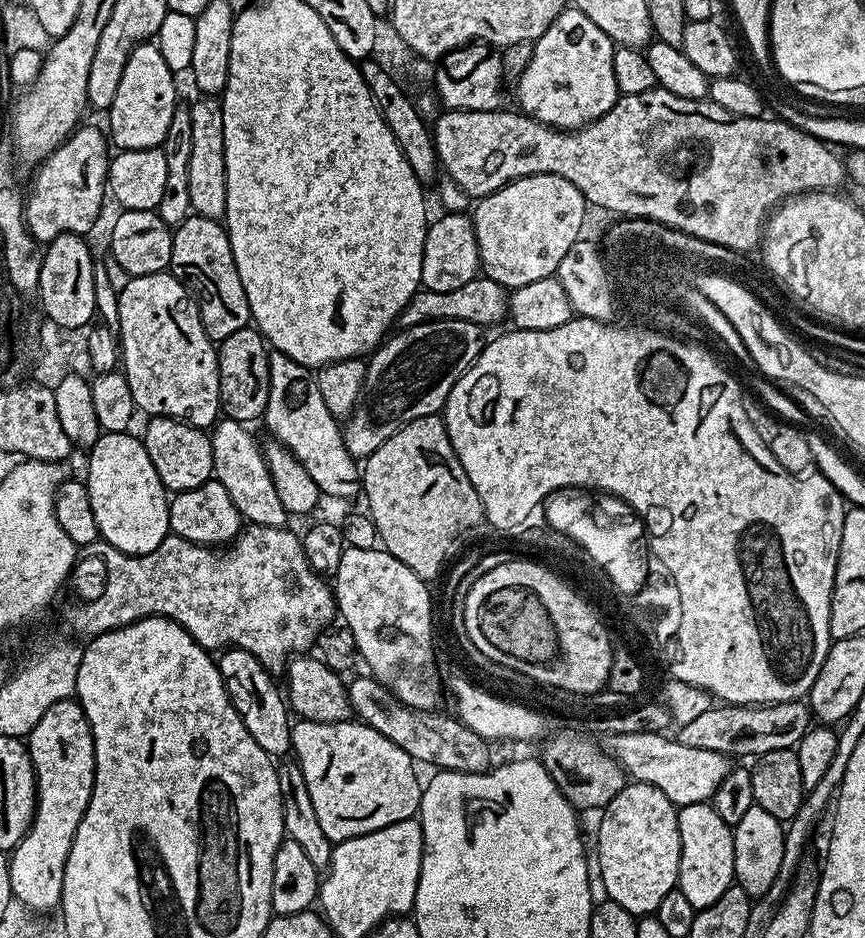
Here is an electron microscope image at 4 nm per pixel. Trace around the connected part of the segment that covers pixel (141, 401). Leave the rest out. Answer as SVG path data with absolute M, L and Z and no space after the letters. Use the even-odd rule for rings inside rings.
M165 270L131 277L117 300L119 359L124 376L130 382L130 394L134 394L137 409L141 413L148 412L149 417L169 416L193 424L195 428L211 429L221 415L220 375L216 361L218 348L202 326L196 299L177 276Z

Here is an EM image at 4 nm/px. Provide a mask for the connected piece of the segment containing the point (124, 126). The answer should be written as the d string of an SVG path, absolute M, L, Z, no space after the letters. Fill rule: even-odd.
M155 43L139 44L132 51L126 62L126 70L122 70L122 82L118 82L118 94L106 112L110 140L117 149L146 150L163 145L166 130L170 130L170 118L174 118L174 110L178 106L176 80Z

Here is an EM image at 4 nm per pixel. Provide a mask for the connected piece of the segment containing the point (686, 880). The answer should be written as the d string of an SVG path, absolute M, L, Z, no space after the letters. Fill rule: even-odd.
M711 803L685 804L677 811L678 834L680 835L680 869L676 883L678 890L686 894L690 906L696 909L714 906L722 894L736 879L734 870L733 825L718 818Z

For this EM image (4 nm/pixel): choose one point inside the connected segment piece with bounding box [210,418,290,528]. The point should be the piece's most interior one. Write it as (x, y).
(238, 461)

